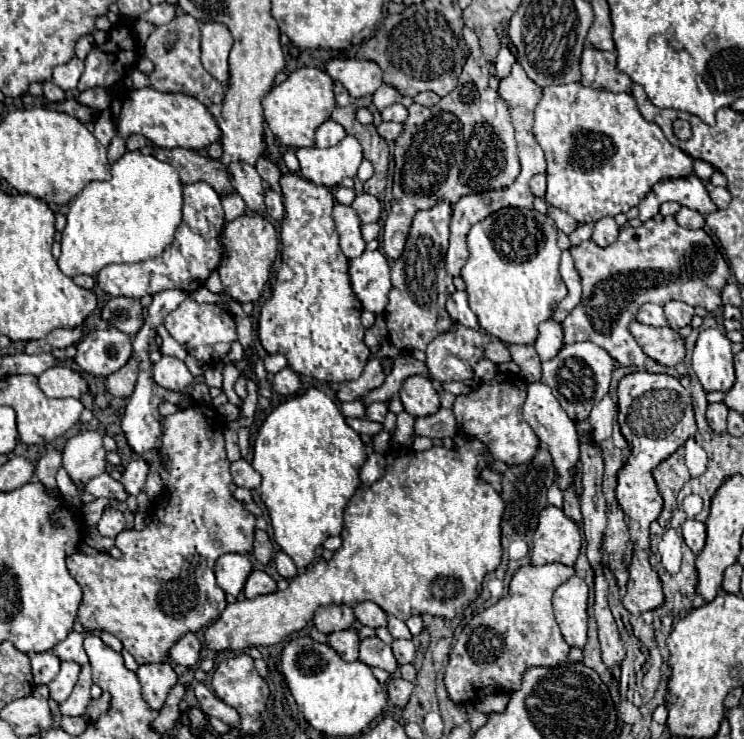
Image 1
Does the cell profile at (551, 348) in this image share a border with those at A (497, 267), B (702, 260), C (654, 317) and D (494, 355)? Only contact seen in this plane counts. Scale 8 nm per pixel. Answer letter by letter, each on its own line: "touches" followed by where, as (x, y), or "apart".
A: touches (537, 329)
B: touches (562, 334)
C: apart
D: apart

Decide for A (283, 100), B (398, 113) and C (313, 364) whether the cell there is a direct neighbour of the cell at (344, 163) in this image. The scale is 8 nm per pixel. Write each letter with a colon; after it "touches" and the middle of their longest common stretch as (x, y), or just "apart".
A: touches (305, 147)
B: apart
C: touches (314, 182)

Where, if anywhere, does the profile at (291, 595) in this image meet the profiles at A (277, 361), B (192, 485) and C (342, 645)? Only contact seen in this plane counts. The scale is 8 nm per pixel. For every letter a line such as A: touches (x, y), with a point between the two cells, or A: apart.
A: apart
B: touches (218, 617)
C: apart

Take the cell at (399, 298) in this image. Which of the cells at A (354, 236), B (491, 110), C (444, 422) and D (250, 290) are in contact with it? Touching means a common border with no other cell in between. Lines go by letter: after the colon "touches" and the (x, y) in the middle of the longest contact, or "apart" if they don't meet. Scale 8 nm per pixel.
A: apart
B: touches (413, 219)
C: apart
D: apart

